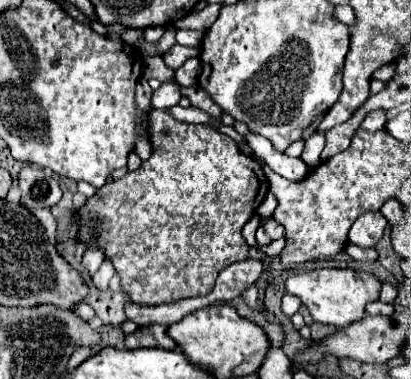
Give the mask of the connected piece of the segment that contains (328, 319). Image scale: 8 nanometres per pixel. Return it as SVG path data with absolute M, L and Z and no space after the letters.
M316 268L312 272L290 276L286 280L286 294L298 296L316 322L344 328L364 318L364 306L380 296L380 286L382 282L372 272L360 272L348 268Z

